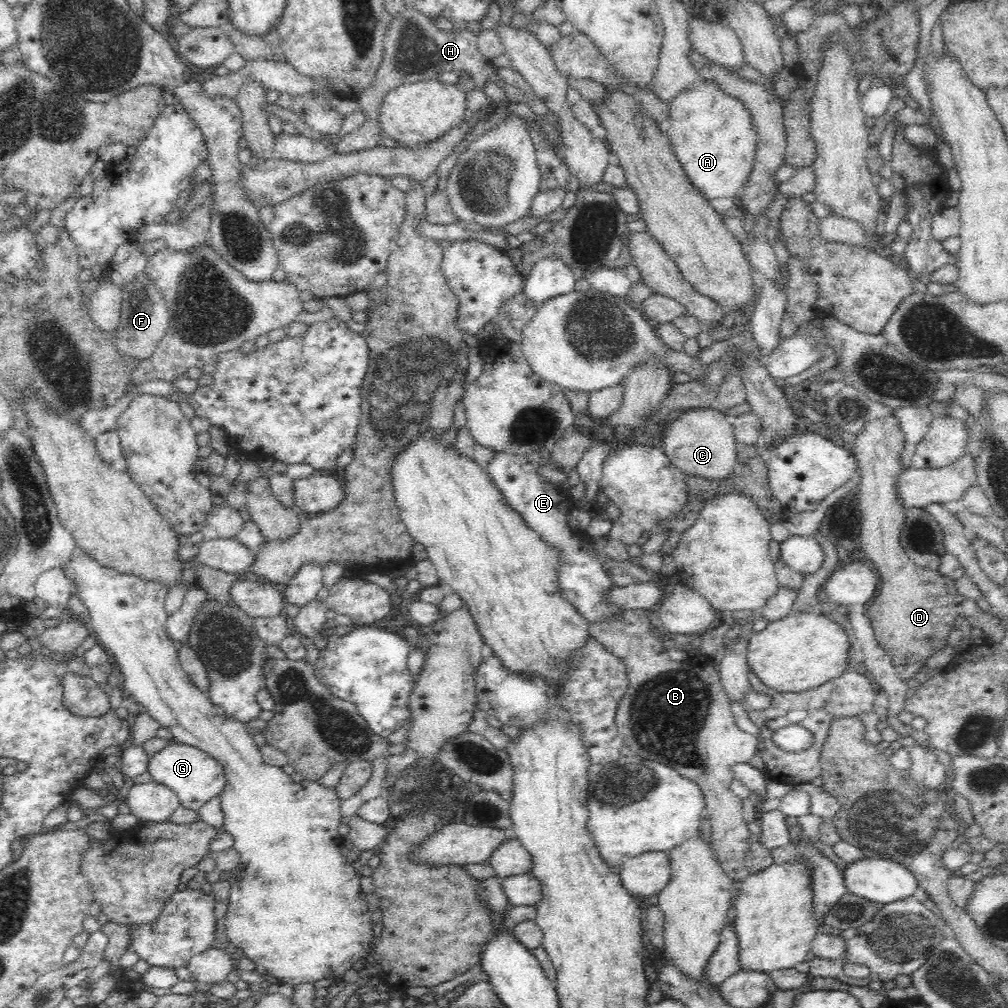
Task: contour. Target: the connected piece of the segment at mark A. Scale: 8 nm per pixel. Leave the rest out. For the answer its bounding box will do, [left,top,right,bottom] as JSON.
[664,81,757,200]

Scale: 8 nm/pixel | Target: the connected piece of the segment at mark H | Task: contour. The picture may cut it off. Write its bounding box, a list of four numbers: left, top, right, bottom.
[338,8,497,154]

